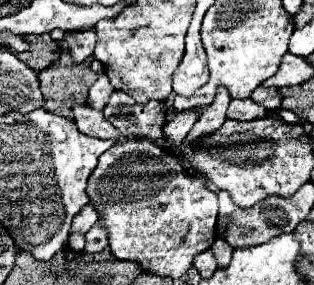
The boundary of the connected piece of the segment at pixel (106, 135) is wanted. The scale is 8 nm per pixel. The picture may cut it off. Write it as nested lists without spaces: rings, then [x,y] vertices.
[[[74,105],[74,121],[76,127],[90,137],[98,137],[98,139],[116,139],[118,143],[124,143],[126,137],[122,137],[116,127],[112,127],[102,111],[92,109],[90,105]]]

